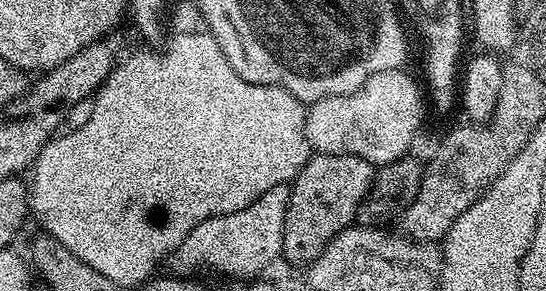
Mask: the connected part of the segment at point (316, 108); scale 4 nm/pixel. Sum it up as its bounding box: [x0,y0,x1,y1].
[305,68,425,167]

